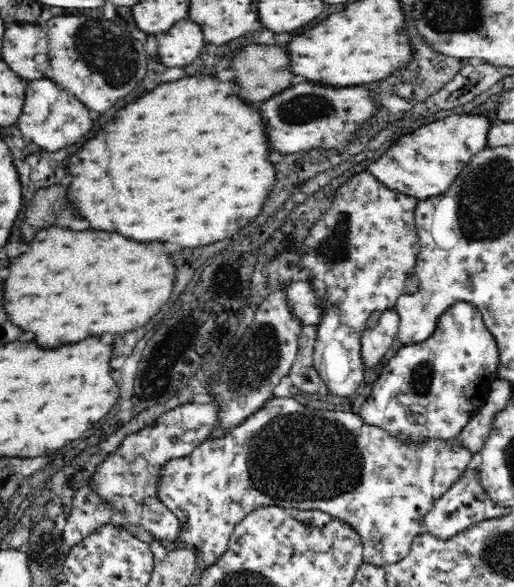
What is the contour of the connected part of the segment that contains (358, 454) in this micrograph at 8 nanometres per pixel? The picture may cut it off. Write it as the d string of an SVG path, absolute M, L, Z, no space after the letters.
M272 397L264 407L253 413L248 420L242 421L242 425L231 428L225 436L206 440L204 443L195 446L192 453L189 453L186 457L170 458L159 470L157 492L159 504L170 509L181 522L181 532L177 542L182 547L193 548L198 552L201 566L212 565L227 551L229 537L234 532L235 525L244 517L249 516L251 512L262 506L275 505L287 511L292 509L320 510L329 514L331 518L340 518L342 521L348 522L361 538L364 547L364 562L384 568L390 564L397 564L398 561L409 556L414 537L425 533L423 519L426 517L426 513L432 509L434 502L454 485L454 482L464 478L471 455L472 453L457 443L457 437L445 443L442 440L429 440L428 443L422 444L400 443L398 439L392 437L382 428L364 424L363 419L355 410L350 413L346 413L346 411L342 411L342 413L340 411L322 411L322 409L304 407L303 404L298 403L296 398Z

